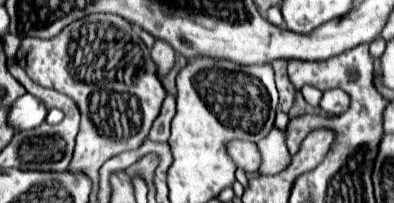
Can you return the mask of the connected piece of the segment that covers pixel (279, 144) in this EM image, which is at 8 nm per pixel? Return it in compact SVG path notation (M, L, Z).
M272 128L272 132L264 140L258 142L258 154L262 154L262 166L258 166L262 176L272 176L272 174L282 172L284 168L288 168L292 160L286 148L284 132L278 128Z

